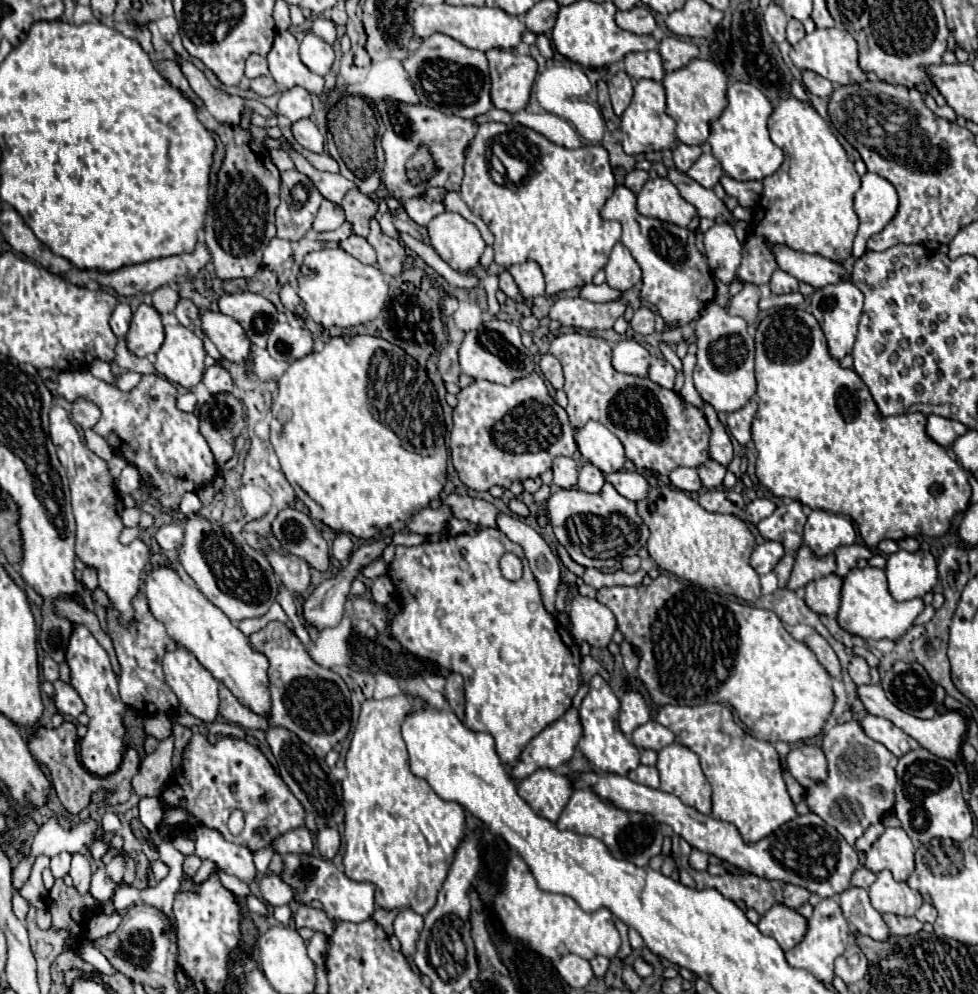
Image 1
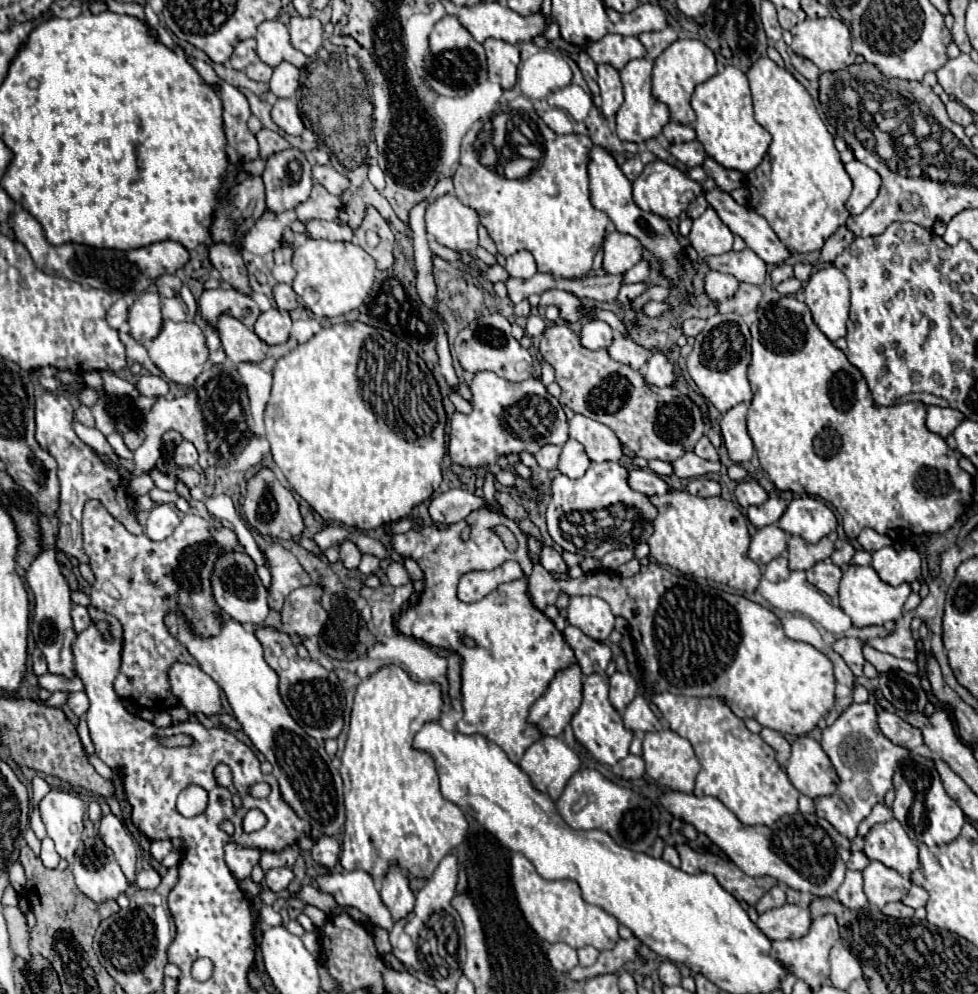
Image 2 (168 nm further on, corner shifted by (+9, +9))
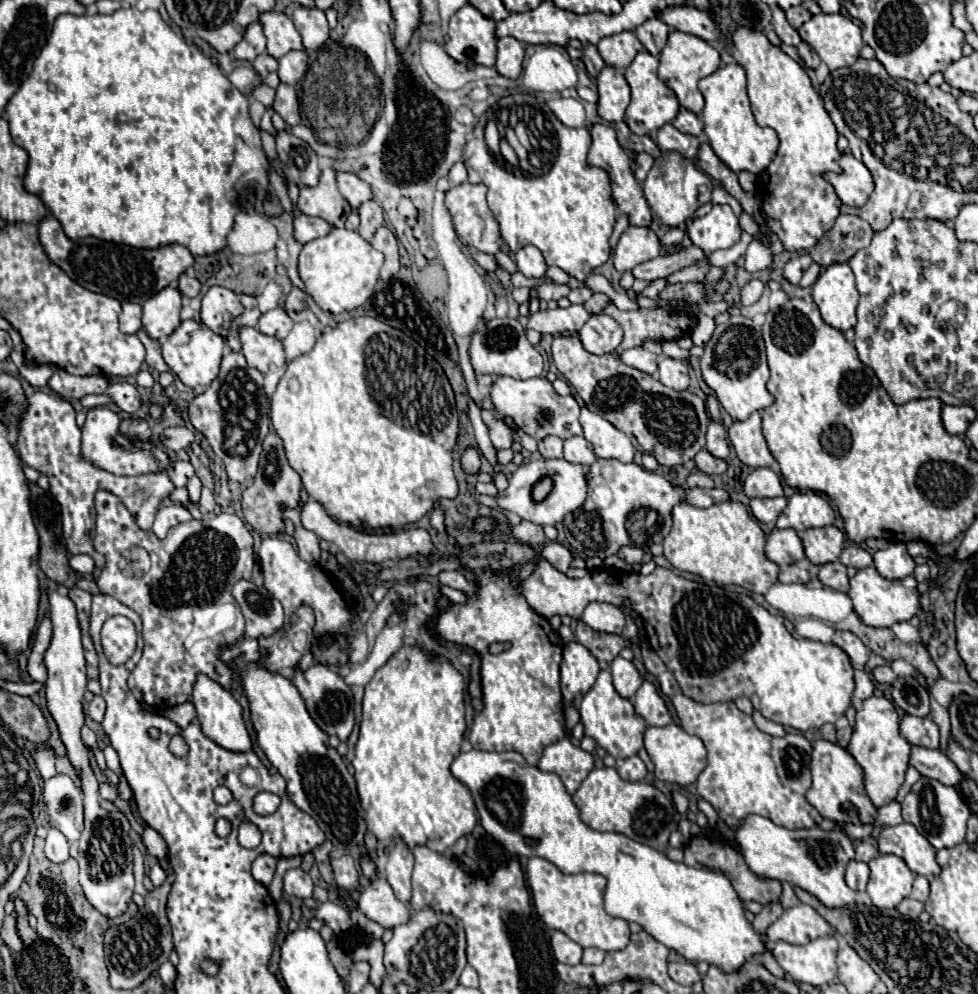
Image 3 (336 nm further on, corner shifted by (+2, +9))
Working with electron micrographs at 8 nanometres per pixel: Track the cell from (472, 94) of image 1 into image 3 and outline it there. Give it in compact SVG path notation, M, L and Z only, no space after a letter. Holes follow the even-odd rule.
M464 5L450 17L446 53L458 63L494 67L496 63L496 23L472 5Z

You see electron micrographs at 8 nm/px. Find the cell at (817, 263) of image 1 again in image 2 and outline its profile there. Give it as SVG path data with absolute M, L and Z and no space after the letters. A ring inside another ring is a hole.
M717 189L705 193L705 199L717 211L721 221L733 231L733 235L739 235L765 263L783 263L791 255L789 249L777 239L769 223L751 207L735 203L729 193Z

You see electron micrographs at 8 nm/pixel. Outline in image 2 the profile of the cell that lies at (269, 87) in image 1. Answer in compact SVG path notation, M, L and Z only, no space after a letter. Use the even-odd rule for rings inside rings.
M257 61L257 63L251 63L251 65L245 69L245 73L247 73L251 79L255 79L255 81L269 81L273 69L271 69L267 63Z

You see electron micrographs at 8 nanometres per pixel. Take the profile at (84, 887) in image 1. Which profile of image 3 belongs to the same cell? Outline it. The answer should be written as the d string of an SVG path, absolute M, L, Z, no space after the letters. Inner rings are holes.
M68 775L44 781L44 813L50 827L56 827L72 843L84 831L84 795Z

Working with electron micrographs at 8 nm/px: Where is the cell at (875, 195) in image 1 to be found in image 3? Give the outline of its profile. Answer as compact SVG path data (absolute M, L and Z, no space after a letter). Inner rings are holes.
M842 155L840 165L844 171L840 175L826 173L826 179L834 185L836 195L844 205L862 207L868 201L868 195L872 195L872 173L864 167L862 161L854 159L852 155Z

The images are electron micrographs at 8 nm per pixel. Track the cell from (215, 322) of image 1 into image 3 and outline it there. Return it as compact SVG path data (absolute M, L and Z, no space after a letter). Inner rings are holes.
M242 327L240 343L242 343L242 355L246 357L248 365L262 373L266 373L270 365L276 365L276 367L286 365L282 343L276 337L264 335L252 327Z

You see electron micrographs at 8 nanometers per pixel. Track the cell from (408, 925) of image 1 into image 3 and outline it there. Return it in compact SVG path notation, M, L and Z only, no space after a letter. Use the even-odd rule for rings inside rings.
M398 843L388 855L386 879L388 879L394 895L402 903L410 903L410 897L412 897L412 885L410 885L412 869L414 869L412 851L404 843Z

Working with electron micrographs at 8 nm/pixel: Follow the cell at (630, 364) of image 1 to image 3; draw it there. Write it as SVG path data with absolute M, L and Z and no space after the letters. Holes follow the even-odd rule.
M634 347L634 349L626 349L620 353L620 359L630 365L630 367L636 367L638 371L642 373L656 373L656 367L658 367L658 357L650 351L646 351L644 347Z

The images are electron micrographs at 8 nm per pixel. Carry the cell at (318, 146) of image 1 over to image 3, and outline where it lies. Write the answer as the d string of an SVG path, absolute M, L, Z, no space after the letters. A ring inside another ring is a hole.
M280 83L276 89L276 99L274 99L274 111L286 121L286 125L294 127L300 123L300 103L296 89L290 85Z

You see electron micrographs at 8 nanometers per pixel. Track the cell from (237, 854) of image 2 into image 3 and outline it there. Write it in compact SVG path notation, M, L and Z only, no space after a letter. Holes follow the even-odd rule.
M258 855L252 863L252 877L262 883L262 885L270 885L272 883L272 875L274 875L274 869L276 869L276 857L272 855Z

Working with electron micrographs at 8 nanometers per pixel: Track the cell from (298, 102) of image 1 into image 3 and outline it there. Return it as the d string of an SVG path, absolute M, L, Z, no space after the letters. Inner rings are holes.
M290 51L284 57L280 57L278 63L280 63L280 69L278 69L280 81L288 83L292 87L296 87L302 81L302 77L308 69L308 57L304 51Z

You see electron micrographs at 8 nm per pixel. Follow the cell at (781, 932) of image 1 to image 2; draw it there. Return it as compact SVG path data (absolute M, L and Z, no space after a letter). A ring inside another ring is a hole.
M785 903L773 911L759 915L757 927L771 939L799 939L809 933L811 927L811 913L799 905Z

